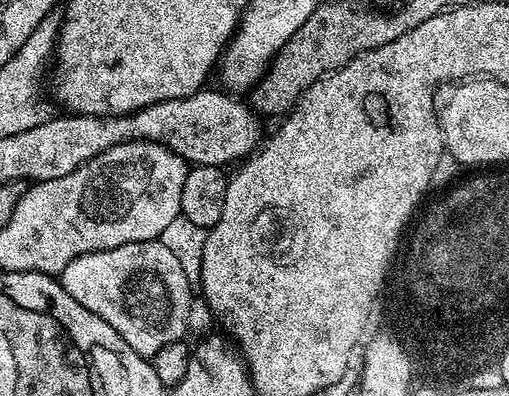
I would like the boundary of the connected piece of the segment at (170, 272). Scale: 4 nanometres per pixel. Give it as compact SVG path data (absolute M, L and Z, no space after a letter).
M159 239L127 243L114 249L80 255L66 265L66 269L60 272L58 278L66 293L70 293L70 297L74 297L78 305L102 317L102 321L106 321L106 325L110 325L110 329L114 329L118 337L122 337L122 341L126 341L126 345L130 345L130 349L134 349L134 353L142 357L155 357L164 348L185 338L188 318L192 315L194 289L187 283L177 258Z

